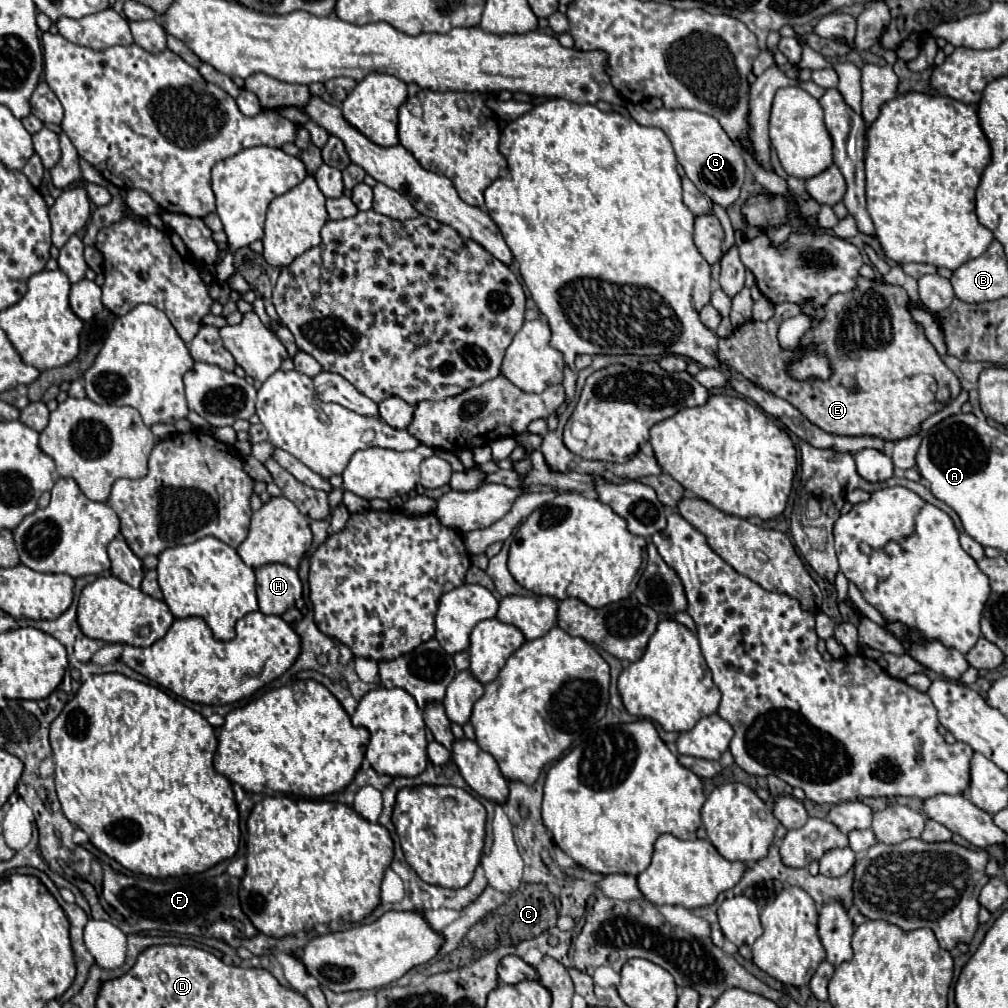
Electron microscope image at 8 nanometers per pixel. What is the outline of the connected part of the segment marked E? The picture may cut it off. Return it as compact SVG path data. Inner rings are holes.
M859 277L855 289L849 293L837 293L827 301L823 307L825 317L815 321L815 325L803 335L801 343L793 349L783 349L777 339L779 325L793 315L793 303L779 303L775 315L769 321L749 321L733 331L731 337L719 339L719 351L717 359L725 363L731 371L741 373L749 381L755 381L765 391L771 391L773 395L789 401L793 407L797 407L811 423L821 427L827 433L833 435L871 435L887 441L899 441L911 435L921 433L921 423L931 417L933 413L947 407L961 391L959 379L955 373L941 361L933 345L923 335L923 329L911 319L911 313L907 309L907 291L903 287L877 283L873 279ZM805 351L815 351L823 355L831 365L831 377L827 381L809 377L809 379L793 379L789 375L789 367L799 361L799 357Z

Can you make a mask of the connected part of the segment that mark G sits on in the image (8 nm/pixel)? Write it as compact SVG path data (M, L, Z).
M633 103L627 105L627 111L639 125L659 127L665 131L665 135L669 137L675 149L677 161L685 169L685 175L713 203L727 209L737 201L745 179L745 161L715 117L693 109L665 109L665 107L649 113L641 105L633 105Z

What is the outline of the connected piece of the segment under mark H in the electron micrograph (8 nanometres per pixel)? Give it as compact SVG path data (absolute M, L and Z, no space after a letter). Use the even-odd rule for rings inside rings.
M271 563L257 567L255 576L259 611L265 615L283 615L302 598L303 585L296 569Z

